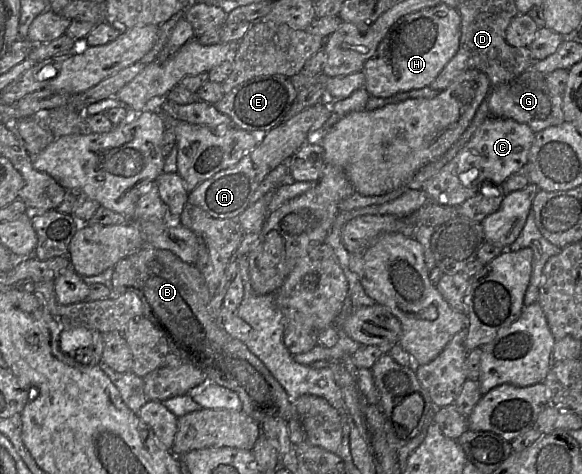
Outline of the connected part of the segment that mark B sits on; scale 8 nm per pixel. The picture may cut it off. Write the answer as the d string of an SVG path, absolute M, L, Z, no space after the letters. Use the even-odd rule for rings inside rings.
M144 246L137 252L120 260L113 268L111 295L135 293L142 301L143 315L165 335L169 353L186 359L201 369L208 382L214 382L235 392L242 403L242 412L261 423L265 419L280 417L289 421L295 416L293 401L285 389L273 377L265 365L251 353L244 342L230 336L221 322L213 316L210 308L211 292L201 272L194 264L182 261L173 252L152 246Z

